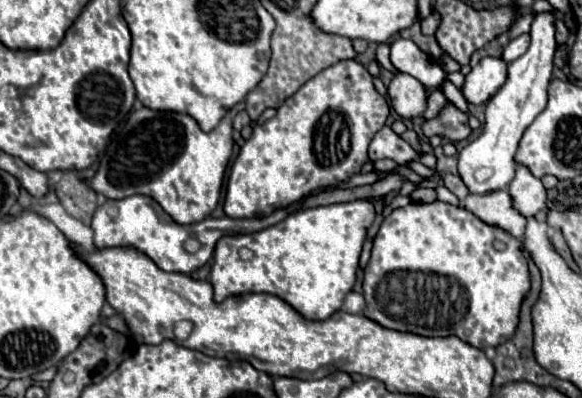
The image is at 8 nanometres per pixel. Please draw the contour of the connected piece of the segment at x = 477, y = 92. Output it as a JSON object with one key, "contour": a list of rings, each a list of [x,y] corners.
{"contour":[[[485,57],[465,75],[461,93],[467,99],[467,103],[481,105],[497,93],[497,89],[505,83],[505,79],[507,79],[507,63],[503,59]]]}

